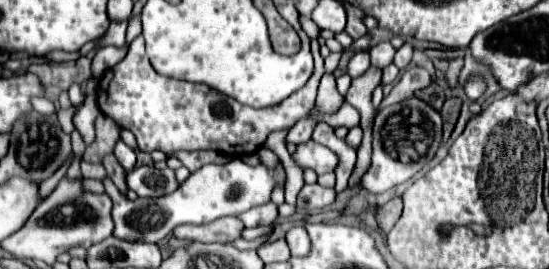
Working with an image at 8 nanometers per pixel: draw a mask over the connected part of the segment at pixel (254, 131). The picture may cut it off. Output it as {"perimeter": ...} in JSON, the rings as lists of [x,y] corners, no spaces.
{"perimeter":[[[140,35],[132,41],[128,55],[110,69],[110,75],[100,79],[98,105],[104,115],[134,133],[140,151],[150,153],[154,149],[160,149],[164,153],[170,153],[178,149],[214,149],[232,157],[244,157],[248,153],[256,153],[264,145],[268,133],[276,129],[290,129],[298,119],[306,117],[312,111],[318,83],[324,75],[324,59],[320,57],[316,39],[312,41],[312,55],[314,73],[302,89],[274,107],[254,109],[218,93],[208,85],[158,75],[146,57],[144,37]]]}

